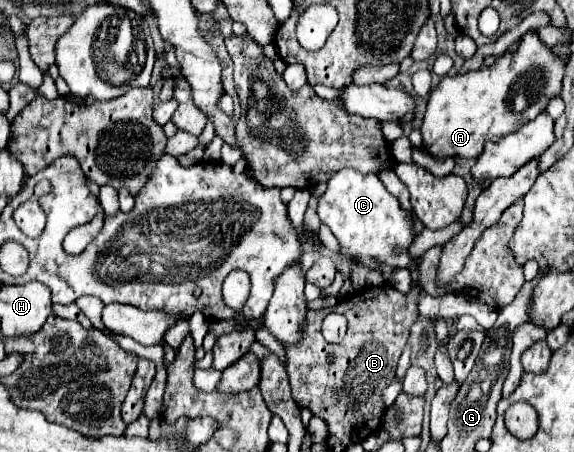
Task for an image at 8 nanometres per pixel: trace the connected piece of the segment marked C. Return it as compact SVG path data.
M354 168L338 170L330 180L326 192L318 200L316 214L340 242L342 256L360 262L368 268L408 268L412 274L412 288L420 286L418 270L408 254L414 240L412 214L402 210L398 198L394 198L380 182L376 174L360 174Z

